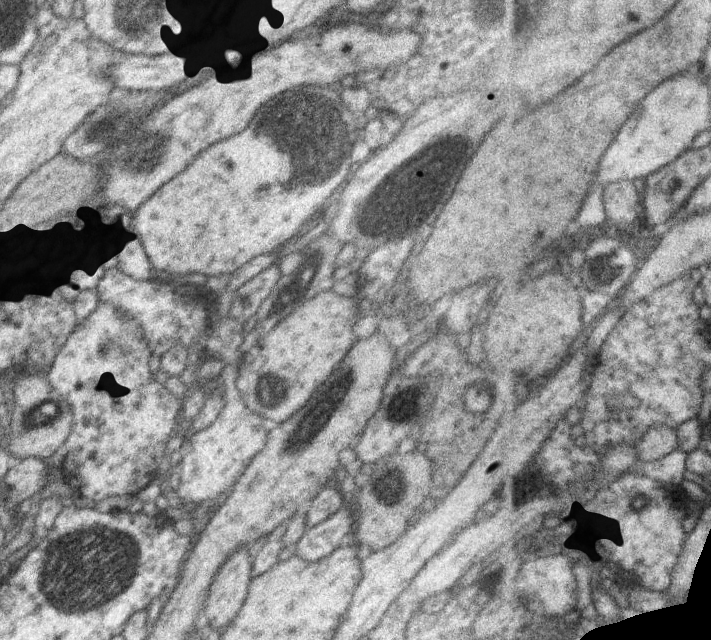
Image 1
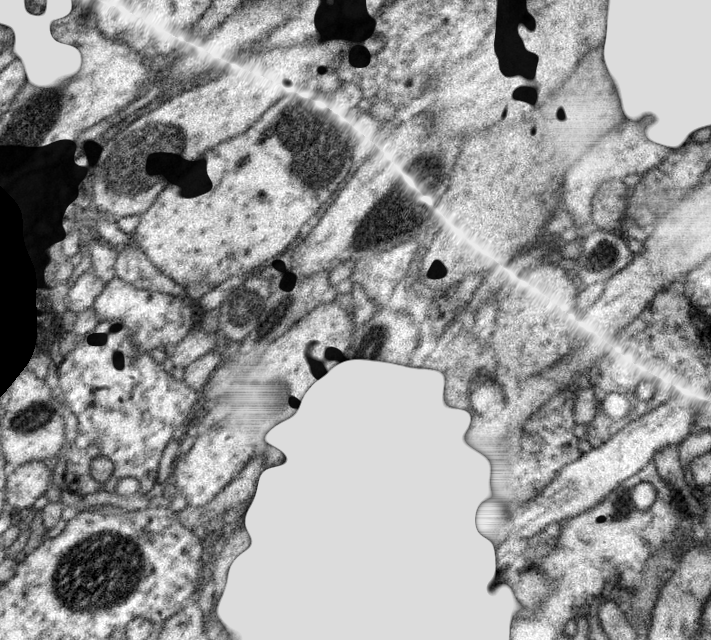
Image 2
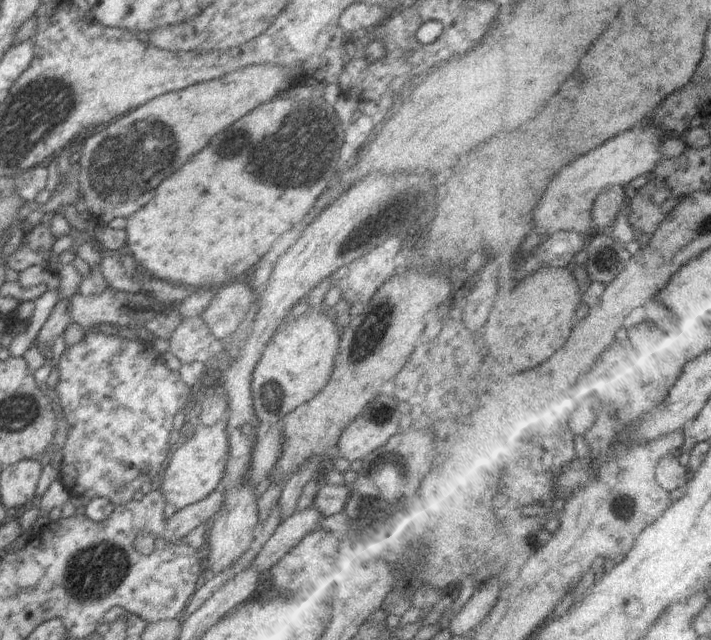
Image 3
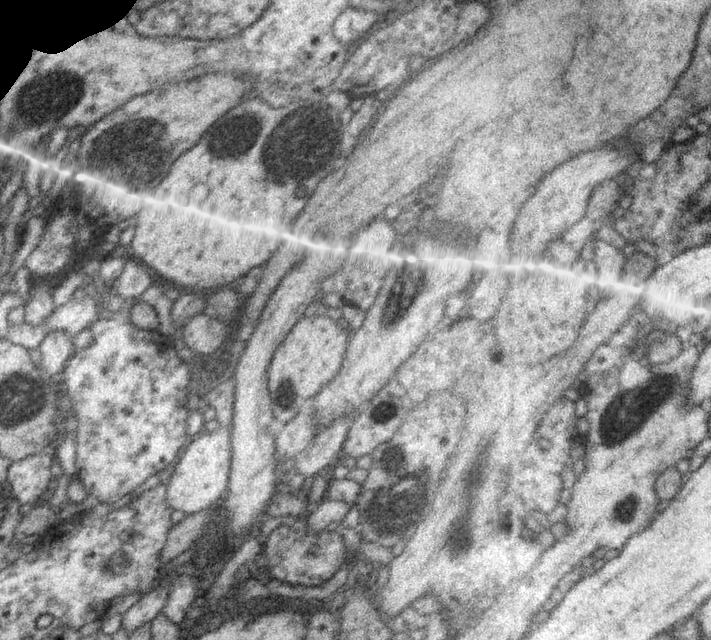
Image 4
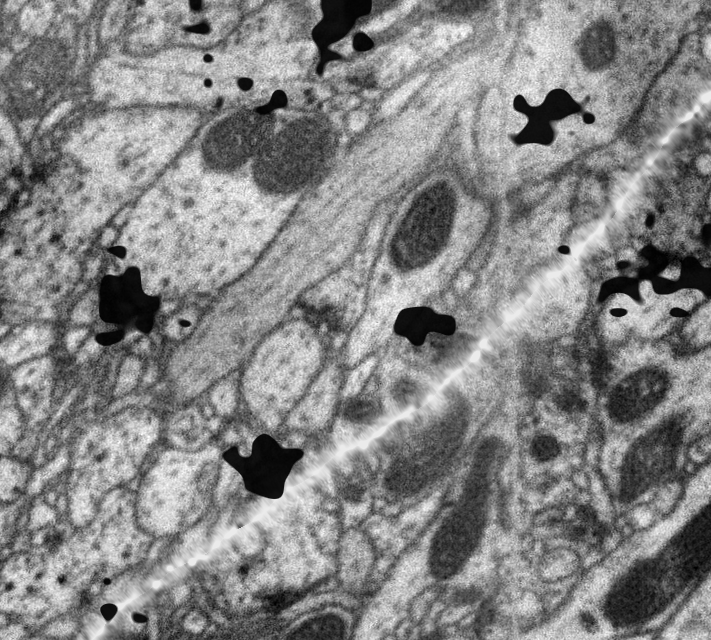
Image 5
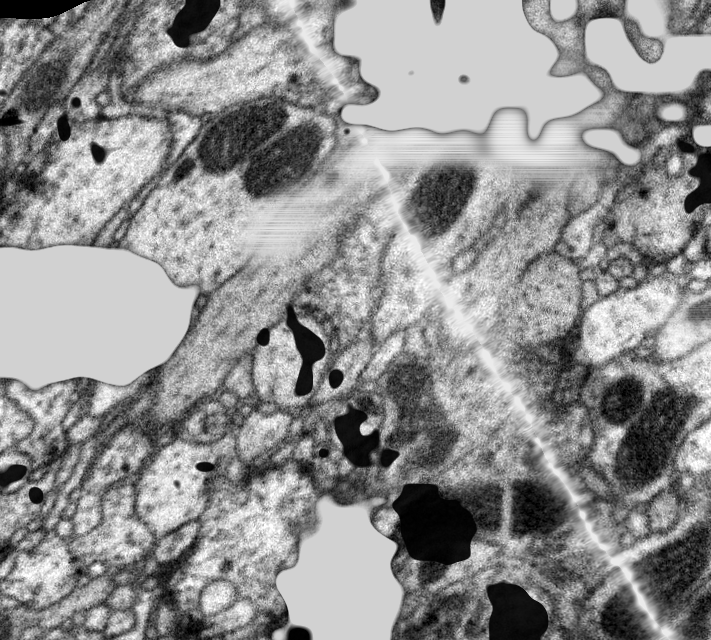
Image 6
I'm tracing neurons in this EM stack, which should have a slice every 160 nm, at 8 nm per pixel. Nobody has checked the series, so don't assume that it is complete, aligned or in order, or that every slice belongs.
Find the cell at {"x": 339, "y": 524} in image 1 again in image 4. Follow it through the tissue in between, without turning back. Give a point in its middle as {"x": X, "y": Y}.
{"x": 292, "y": 562}

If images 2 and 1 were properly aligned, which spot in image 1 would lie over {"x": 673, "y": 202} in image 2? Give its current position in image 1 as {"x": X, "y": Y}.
{"x": 678, "y": 205}

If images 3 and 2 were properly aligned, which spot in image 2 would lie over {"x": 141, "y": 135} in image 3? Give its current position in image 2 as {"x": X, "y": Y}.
{"x": 150, "y": 135}

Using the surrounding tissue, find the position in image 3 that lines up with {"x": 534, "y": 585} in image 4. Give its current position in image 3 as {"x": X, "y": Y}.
{"x": 532, "y": 581}

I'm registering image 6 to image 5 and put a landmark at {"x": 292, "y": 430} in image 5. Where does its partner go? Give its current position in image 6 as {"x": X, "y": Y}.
{"x": 305, "y": 423}

